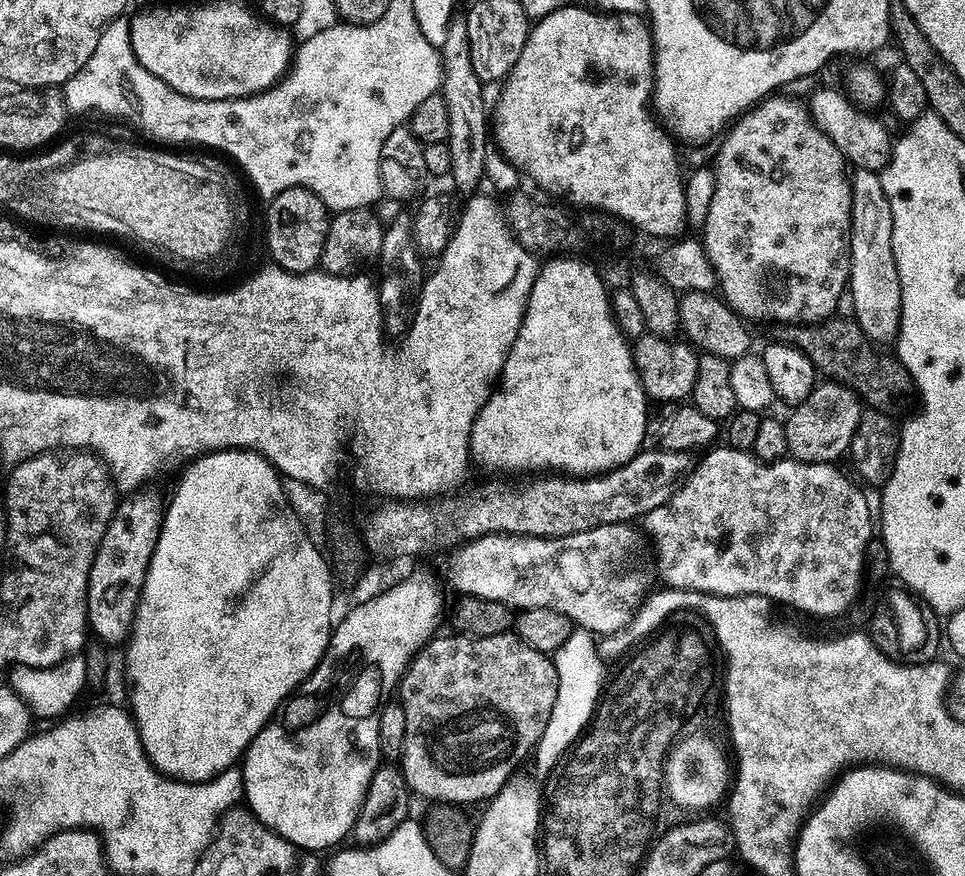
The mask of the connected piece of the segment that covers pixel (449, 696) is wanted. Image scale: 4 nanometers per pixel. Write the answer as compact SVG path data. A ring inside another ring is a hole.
M512 630L494 634L493 637L442 635L428 641L416 655L420 660L420 720L424 720L424 728L436 728L436 724L444 724L444 720L448 720L448 708L452 708L452 712L460 712L460 708L468 708L468 704L480 704L480 694L488 694L488 698L500 696L502 710L506 710L508 716L516 720L517 752L531 753L545 735L548 717L554 710L555 698L558 696L557 661L552 661L547 651L528 645Z

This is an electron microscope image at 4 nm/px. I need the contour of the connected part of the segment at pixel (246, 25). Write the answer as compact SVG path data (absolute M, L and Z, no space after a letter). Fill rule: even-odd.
M183 2L177 4L156 4L153 8L144 8L136 17L131 17L130 38L132 52L138 58L141 68L148 71L148 75L162 78L164 84L169 84L173 92L186 94L188 98L199 100L238 100L241 96L263 94L271 88L290 67L294 55L294 40L287 27L273 22L257 14L246 5L236 8L232 6L232 32L238 34L190 34L190 14Z

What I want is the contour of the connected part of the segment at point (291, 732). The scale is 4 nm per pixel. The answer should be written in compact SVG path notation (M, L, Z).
M326 649L317 668L308 676L312 684L304 681L302 693L291 697L283 705L278 718L273 719L250 742L242 757L242 783L244 800L253 816L258 820L270 822L272 831L284 840L290 841L297 850L319 853L320 848L335 849L340 839L351 833L356 824L356 816L360 812L362 802L366 798L366 790L370 786L370 778L378 775L382 757L379 748L379 716L376 708L372 712L344 712L344 696L348 696L348 688L344 688L344 664L340 664L340 656Z

